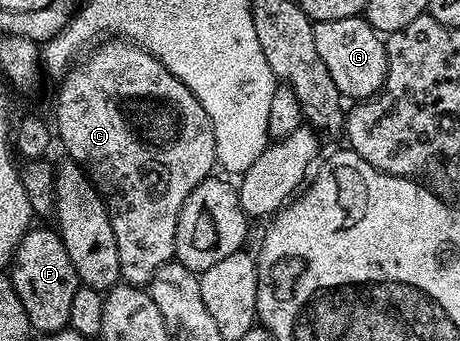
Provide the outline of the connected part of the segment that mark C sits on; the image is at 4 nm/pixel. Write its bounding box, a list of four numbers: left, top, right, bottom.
[53,39,218,286]

